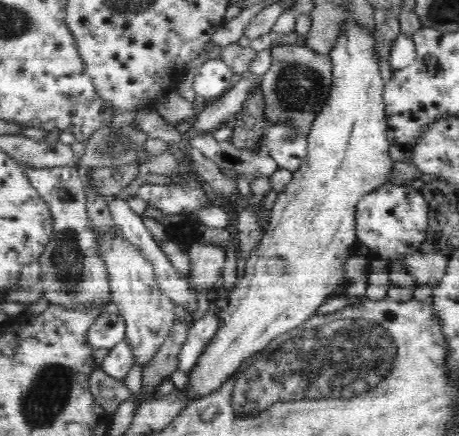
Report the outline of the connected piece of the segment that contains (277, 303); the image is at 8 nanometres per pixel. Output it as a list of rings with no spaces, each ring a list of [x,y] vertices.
[[[351,17],[340,21],[340,36],[329,54],[333,66],[332,88],[307,135],[306,159],[293,173],[290,184],[278,193],[270,209],[268,227],[262,233],[262,241],[254,251],[250,251],[250,257],[246,259],[244,276],[238,278],[233,290],[220,290],[218,297],[210,302],[215,313],[222,317],[223,325],[214,335],[214,340],[202,351],[194,369],[187,372],[188,382],[184,392],[190,401],[216,391],[236,373],[247,357],[264,350],[282,333],[303,325],[317,313],[322,303],[338,294],[347,282],[344,279],[345,259],[350,245],[354,245],[356,239],[354,219],[358,201],[389,183],[395,162],[390,158],[391,143],[386,133],[383,90],[387,83],[383,83],[378,63],[373,57],[375,47],[374,32],[369,33]]]

